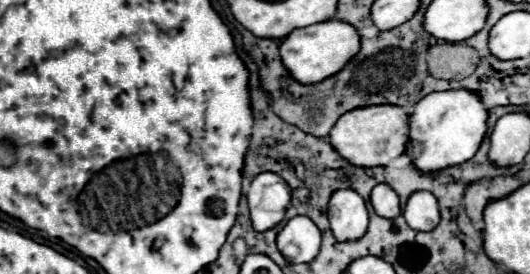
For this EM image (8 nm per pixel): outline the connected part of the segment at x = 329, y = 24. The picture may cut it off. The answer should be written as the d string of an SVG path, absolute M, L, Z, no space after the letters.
M330 19L330 21L314 23L310 27L294 29L288 37L280 41L278 49L280 49L282 65L290 73L290 77L294 77L302 85L312 85L338 73L338 69L342 69L342 65L346 65L346 61L350 61L350 57L358 53L360 41L358 41L358 33L354 33L350 25Z

